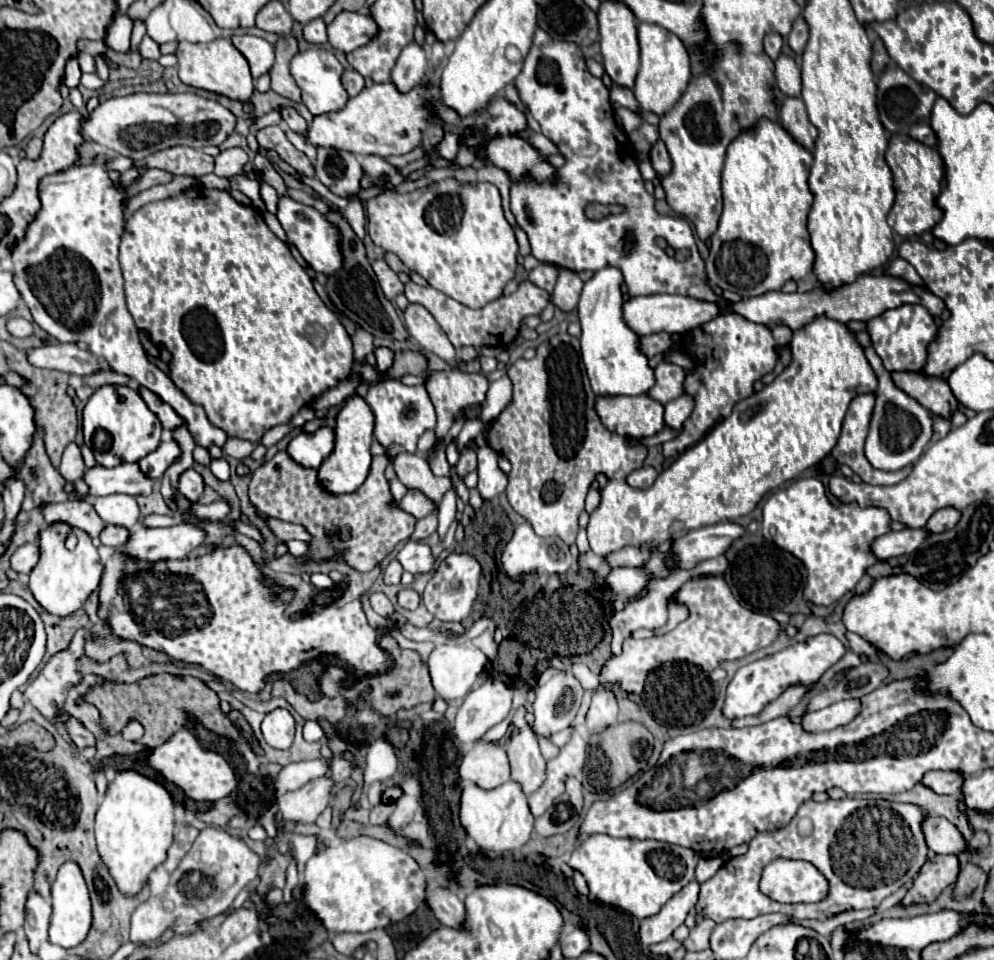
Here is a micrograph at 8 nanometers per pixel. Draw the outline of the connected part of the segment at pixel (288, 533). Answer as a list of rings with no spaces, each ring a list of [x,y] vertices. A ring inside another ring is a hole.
[[[268,518],[268,524],[270,524],[270,528],[274,530],[274,534],[276,534],[282,542],[288,542],[288,540],[292,540],[292,538],[304,540],[304,542],[310,542],[310,540],[312,540],[312,534],[308,534],[306,528],[302,528],[302,526],[288,524],[288,522],[282,522],[282,520],[276,520],[276,518]]]

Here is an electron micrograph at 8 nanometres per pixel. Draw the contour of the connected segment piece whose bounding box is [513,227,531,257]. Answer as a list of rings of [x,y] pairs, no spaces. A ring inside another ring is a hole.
[[[516,227],[513,228],[519,246],[519,254],[526,257],[527,255],[531,254],[531,247],[527,235],[522,229]]]

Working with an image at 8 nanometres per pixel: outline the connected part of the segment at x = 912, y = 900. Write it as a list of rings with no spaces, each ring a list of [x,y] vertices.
[[[936,856],[922,866],[920,876],[916,878],[912,890],[906,892],[902,904],[916,904],[916,902],[932,902],[950,882],[958,876],[958,858],[954,856]]]

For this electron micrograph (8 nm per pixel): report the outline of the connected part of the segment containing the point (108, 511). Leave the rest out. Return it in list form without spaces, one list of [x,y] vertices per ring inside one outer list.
[[[128,494],[100,496],[100,498],[96,498],[94,508],[106,524],[126,526],[130,530],[138,524],[138,504]]]

